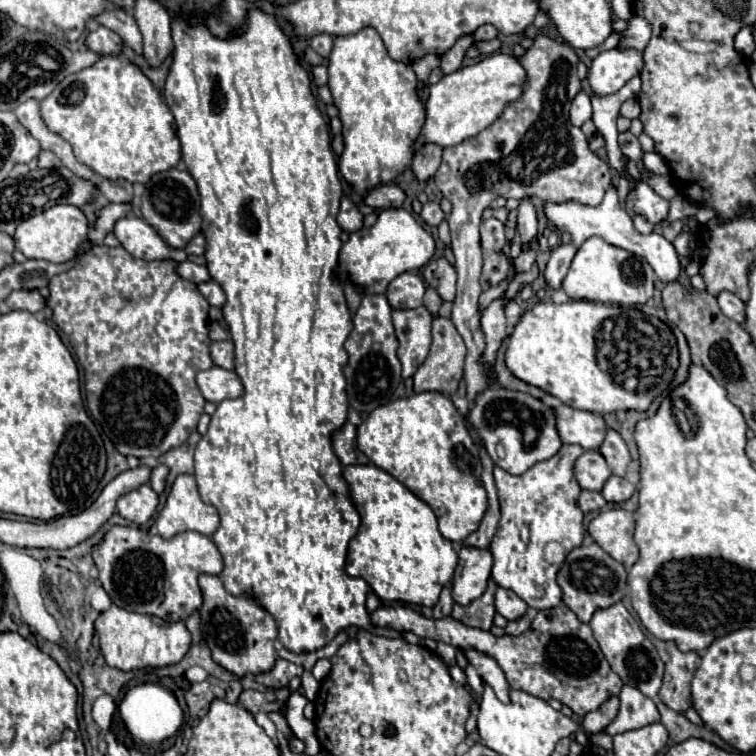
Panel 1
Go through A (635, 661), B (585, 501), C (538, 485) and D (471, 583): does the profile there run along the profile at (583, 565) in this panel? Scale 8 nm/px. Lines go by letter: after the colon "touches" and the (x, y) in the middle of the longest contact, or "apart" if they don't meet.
A: touches (602, 608)
B: apart
C: touches (558, 571)
D: apart

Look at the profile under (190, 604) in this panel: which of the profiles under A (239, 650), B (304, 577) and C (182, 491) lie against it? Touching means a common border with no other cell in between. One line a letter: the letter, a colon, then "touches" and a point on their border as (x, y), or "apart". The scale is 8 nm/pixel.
A: touches (200, 587)
B: touches (220, 554)
C: touches (182, 532)

